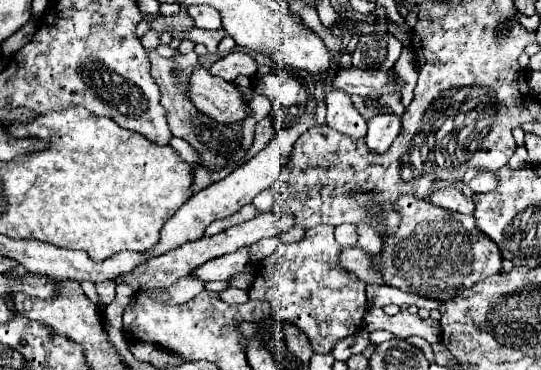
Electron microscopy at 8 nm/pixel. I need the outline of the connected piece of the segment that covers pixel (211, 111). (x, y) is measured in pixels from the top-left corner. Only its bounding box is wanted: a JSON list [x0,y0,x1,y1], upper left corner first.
[188,64,250,124]

